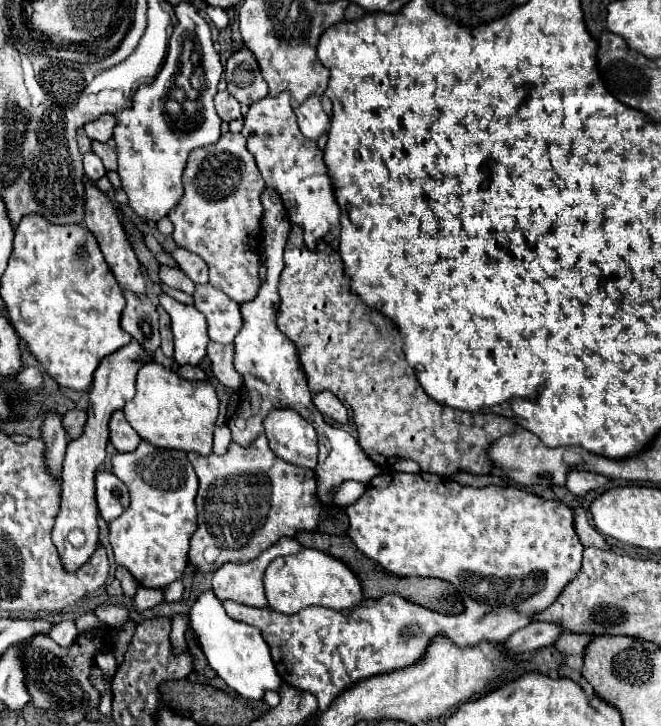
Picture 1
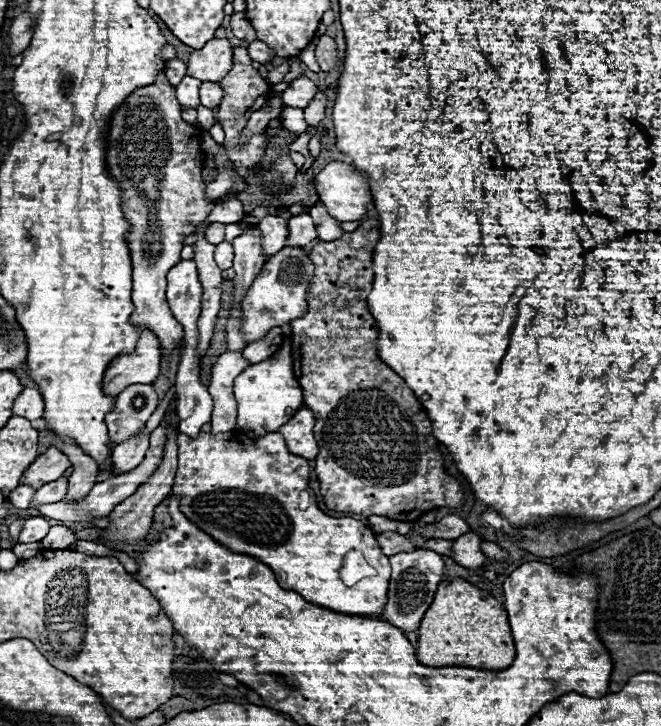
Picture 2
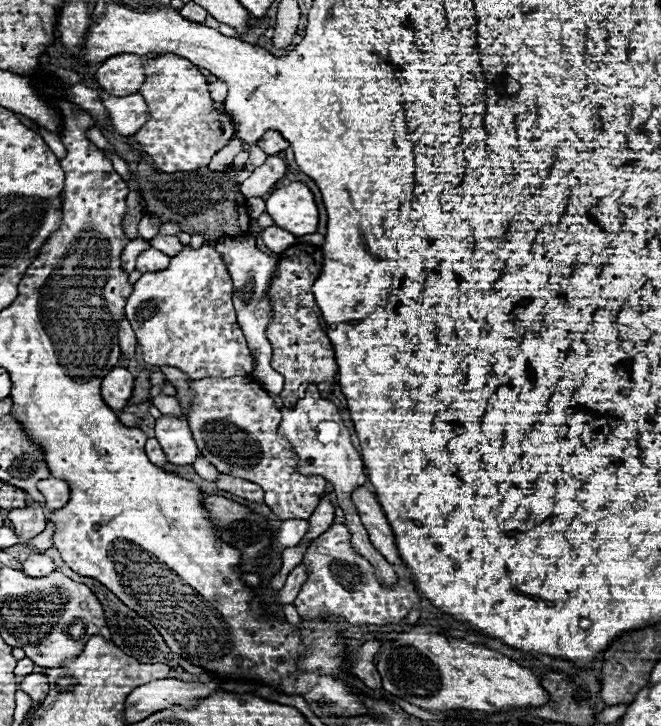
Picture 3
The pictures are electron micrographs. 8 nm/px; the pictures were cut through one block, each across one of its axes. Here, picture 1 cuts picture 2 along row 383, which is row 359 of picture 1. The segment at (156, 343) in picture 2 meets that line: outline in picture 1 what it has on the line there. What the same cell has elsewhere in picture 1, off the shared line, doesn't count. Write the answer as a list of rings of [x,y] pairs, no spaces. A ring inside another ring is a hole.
[[[134,340],[126,344],[124,348],[116,350],[114,354],[106,356],[100,368],[94,372],[94,382],[90,388],[90,410],[88,410],[88,422],[86,422],[84,434],[68,442],[68,450],[64,458],[66,464],[62,468],[62,506],[52,530],[52,540],[58,548],[58,554],[66,570],[82,566],[82,562],[86,562],[88,556],[92,556],[96,548],[98,508],[96,508],[96,496],[94,496],[94,474],[106,458],[106,444],[110,436],[108,422],[110,422],[110,416],[116,410],[122,410],[124,404],[136,394],[136,388],[134,388],[136,374],[148,362],[152,362],[152,356],[146,352],[142,344]]]

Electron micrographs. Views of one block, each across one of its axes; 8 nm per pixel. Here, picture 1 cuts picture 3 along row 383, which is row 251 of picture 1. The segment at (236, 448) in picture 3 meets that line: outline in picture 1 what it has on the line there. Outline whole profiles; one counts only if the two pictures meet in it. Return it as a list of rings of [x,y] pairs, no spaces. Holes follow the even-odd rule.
[[[222,134],[216,144],[198,148],[190,152],[188,164],[184,170],[184,196],[178,206],[168,214],[174,224],[174,242],[202,256],[210,268],[210,284],[230,296],[234,302],[246,302],[254,298],[258,292],[260,280],[260,256],[258,256],[258,228],[262,218],[260,192],[266,188],[264,180],[258,172],[254,156],[246,150],[246,138],[242,134]]]

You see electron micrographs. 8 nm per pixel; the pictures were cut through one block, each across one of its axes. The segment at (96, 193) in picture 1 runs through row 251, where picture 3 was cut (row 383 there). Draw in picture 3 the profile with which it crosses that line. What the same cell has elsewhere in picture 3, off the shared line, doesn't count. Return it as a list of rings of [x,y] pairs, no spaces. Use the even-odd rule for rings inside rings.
[[[116,366],[108,372],[108,376],[102,378],[104,402],[114,410],[120,410],[128,404],[132,396],[132,388],[134,388],[134,376],[126,368]]]

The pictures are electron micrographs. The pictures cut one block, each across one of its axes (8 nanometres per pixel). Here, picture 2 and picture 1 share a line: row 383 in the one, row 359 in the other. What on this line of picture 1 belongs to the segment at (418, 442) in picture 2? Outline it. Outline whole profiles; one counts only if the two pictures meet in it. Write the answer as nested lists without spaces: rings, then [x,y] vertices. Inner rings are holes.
[[[294,226],[284,248],[284,270],[278,284],[280,308],[278,308],[278,328],[296,344],[302,370],[306,374],[310,392],[332,392],[344,406],[352,408],[354,422],[358,430],[358,442],[362,450],[378,466],[388,466],[398,460],[410,458],[420,464],[422,472],[432,472],[440,476],[450,476],[456,470],[466,470],[470,474],[488,474],[490,460],[486,460],[486,448],[504,434],[514,432],[518,426],[504,416],[494,414],[466,414],[442,406],[426,396],[420,388],[414,370],[408,366],[404,352],[400,348],[400,334],[394,330],[392,322],[380,312],[366,308],[350,298],[348,282],[342,272],[340,256],[324,242],[318,242],[316,250],[308,250],[302,242],[302,234],[294,234]]]

